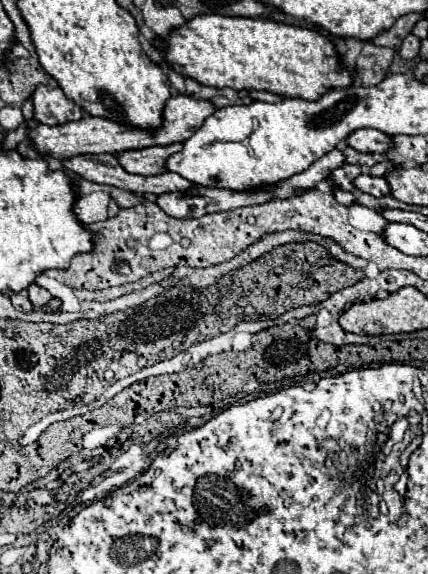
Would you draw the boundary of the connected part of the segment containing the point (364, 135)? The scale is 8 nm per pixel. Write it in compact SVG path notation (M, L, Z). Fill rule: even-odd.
M360 129L348 137L348 145L360 153L386 153L392 145L392 137L376 129Z

